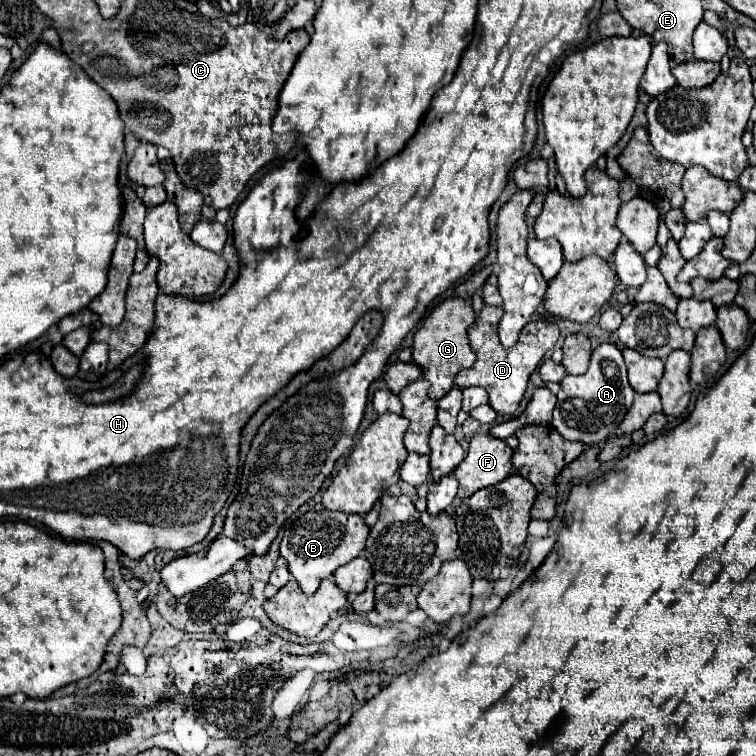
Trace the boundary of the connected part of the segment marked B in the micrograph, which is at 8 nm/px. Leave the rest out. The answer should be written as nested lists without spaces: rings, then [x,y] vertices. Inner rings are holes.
[[[309,511],[303,517],[285,525],[281,541],[281,557],[287,559],[291,575],[297,579],[305,595],[313,595],[323,579],[335,573],[337,567],[353,561],[365,549],[369,527],[361,515],[345,515],[337,511]]]

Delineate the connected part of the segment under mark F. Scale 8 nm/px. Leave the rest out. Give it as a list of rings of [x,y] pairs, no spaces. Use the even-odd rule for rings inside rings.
[[[473,435],[465,459],[455,467],[459,481],[459,499],[471,497],[475,491],[495,485],[511,475],[511,447],[491,435]]]

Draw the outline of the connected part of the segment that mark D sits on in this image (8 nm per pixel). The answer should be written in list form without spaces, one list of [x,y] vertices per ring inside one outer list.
[[[485,305],[481,309],[481,313],[477,315],[477,321],[469,329],[469,341],[471,341],[471,347],[473,347],[473,351],[477,355],[477,363],[471,369],[461,371],[461,375],[457,375],[455,381],[457,381],[457,385],[461,389],[473,387],[473,385],[483,387],[489,393],[489,405],[497,413],[513,415],[517,411],[521,399],[523,399],[529,375],[537,369],[543,355],[557,343],[559,329],[557,329],[555,323],[545,321],[545,319],[531,321],[523,329],[523,333],[519,337],[519,343],[515,347],[511,347],[511,349],[503,349],[501,343],[499,343],[499,337],[497,337],[497,323],[501,321],[501,315],[503,315],[501,307]]]

